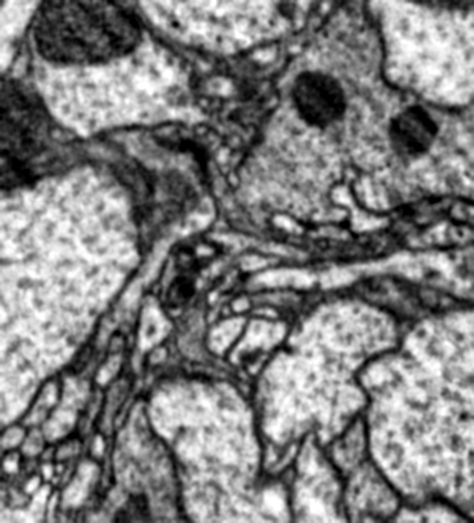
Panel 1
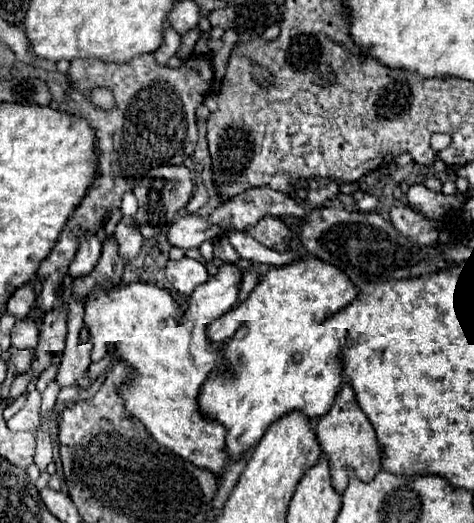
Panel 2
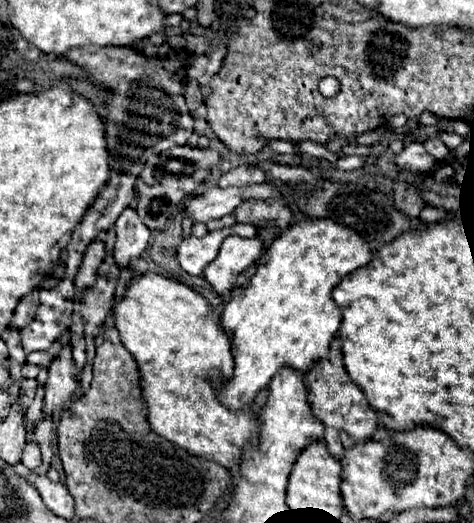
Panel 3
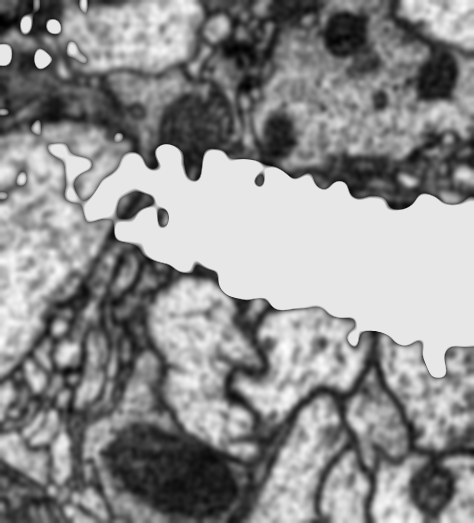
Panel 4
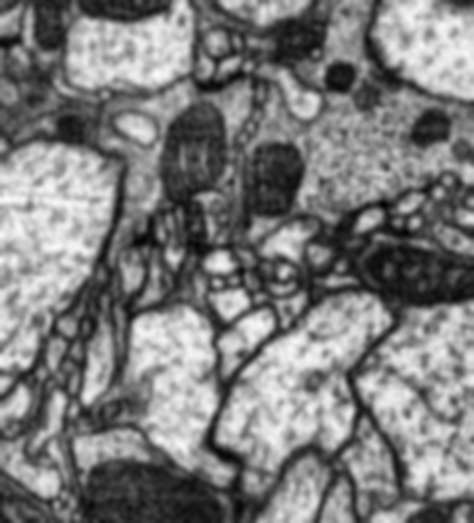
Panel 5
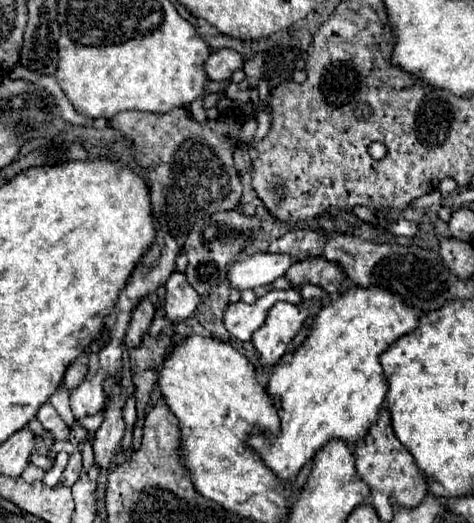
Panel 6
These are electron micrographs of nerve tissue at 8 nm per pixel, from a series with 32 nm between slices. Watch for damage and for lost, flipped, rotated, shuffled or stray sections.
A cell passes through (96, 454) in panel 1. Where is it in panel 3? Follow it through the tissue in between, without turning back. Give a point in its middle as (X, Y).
(79, 350)

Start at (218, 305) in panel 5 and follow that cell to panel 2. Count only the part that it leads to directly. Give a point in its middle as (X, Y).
(186, 275)

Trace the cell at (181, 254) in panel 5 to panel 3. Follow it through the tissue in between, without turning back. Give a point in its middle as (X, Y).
(133, 237)

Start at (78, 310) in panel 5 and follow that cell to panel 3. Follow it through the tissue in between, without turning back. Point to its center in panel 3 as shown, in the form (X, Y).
(26, 312)

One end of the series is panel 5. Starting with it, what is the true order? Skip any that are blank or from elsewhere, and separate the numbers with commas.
5, 2, 4, 6, 3, 1

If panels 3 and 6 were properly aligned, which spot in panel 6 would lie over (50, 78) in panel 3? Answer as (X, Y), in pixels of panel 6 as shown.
(99, 143)

